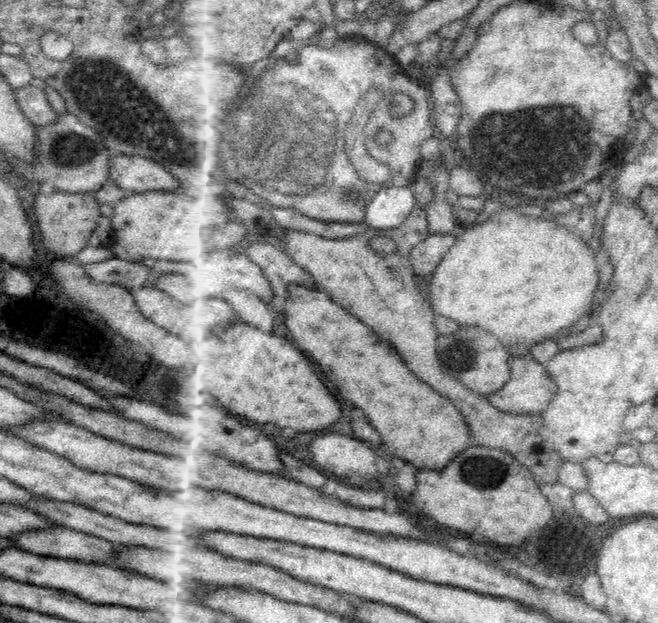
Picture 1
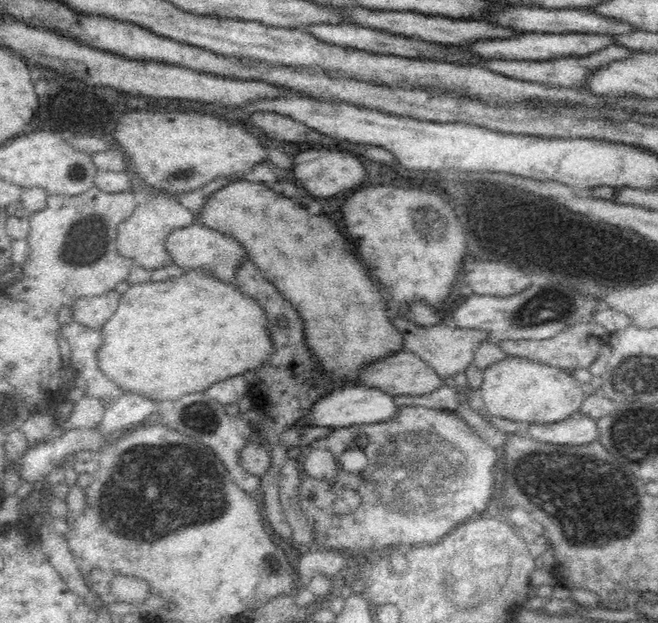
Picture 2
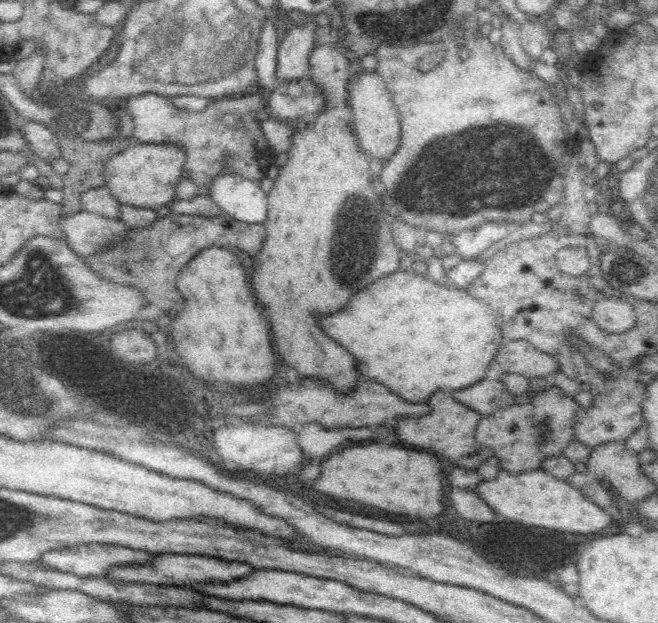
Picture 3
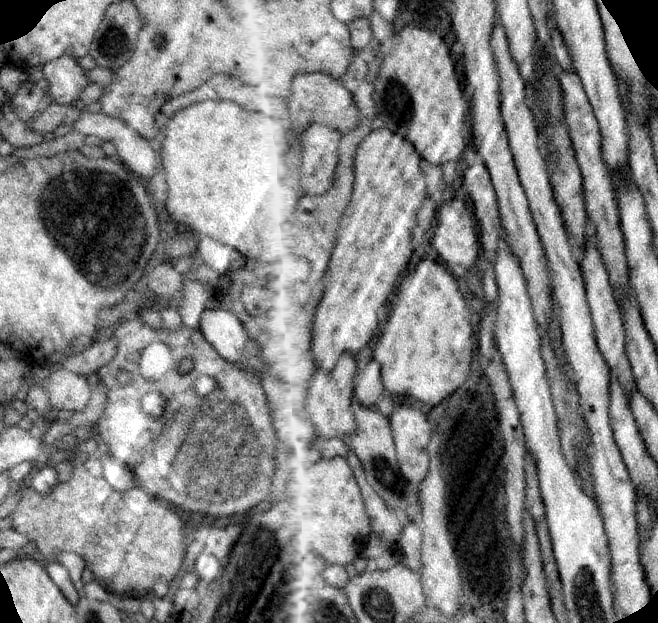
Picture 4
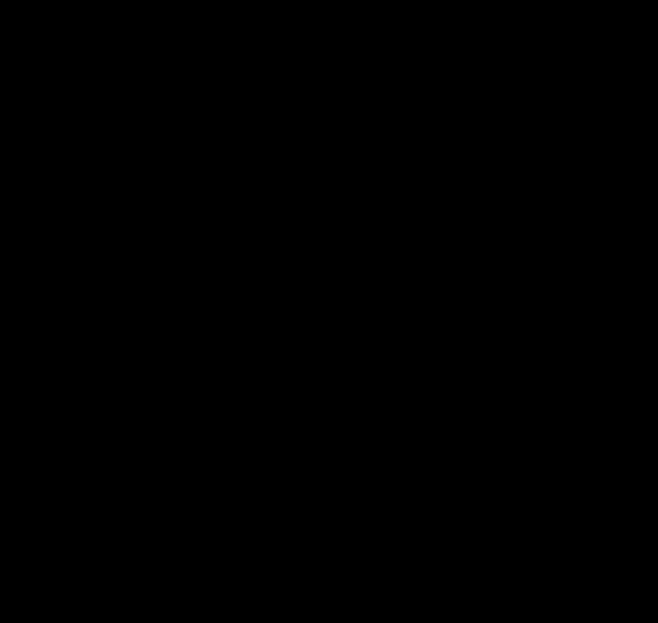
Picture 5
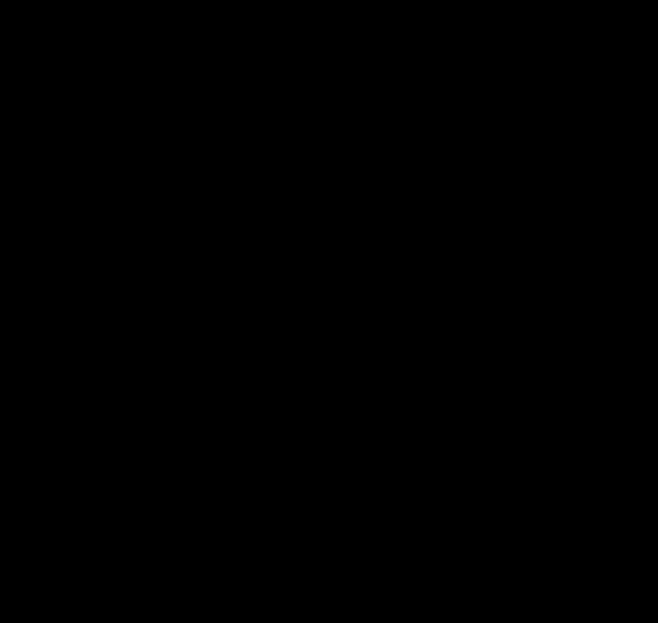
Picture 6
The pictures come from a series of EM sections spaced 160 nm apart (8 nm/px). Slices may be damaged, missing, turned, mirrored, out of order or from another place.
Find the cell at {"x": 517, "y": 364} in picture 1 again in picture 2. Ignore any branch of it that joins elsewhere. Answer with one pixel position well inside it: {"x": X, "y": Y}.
{"x": 142, "y": 236}

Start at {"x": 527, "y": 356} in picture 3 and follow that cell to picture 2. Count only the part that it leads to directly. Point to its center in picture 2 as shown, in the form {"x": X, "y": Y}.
{"x": 93, "y": 311}

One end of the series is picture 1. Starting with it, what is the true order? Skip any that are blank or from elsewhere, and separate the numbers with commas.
1, 4, 2, 3

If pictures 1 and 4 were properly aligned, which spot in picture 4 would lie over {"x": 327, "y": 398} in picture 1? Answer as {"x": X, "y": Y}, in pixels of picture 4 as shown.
{"x": 410, "y": 262}

